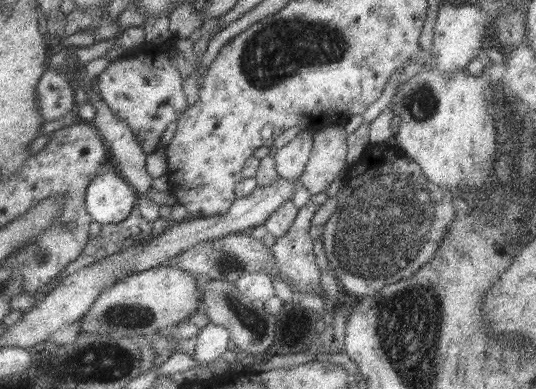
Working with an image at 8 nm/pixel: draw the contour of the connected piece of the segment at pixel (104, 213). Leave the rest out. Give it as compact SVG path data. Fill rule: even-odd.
M116 171L98 172L86 188L84 207L91 221L118 223L130 213L137 197L135 189Z

